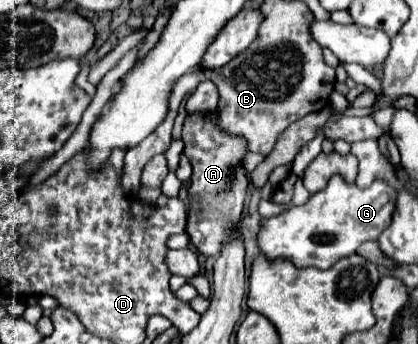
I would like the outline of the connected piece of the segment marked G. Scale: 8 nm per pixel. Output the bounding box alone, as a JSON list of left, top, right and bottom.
[257,175,397,269]

